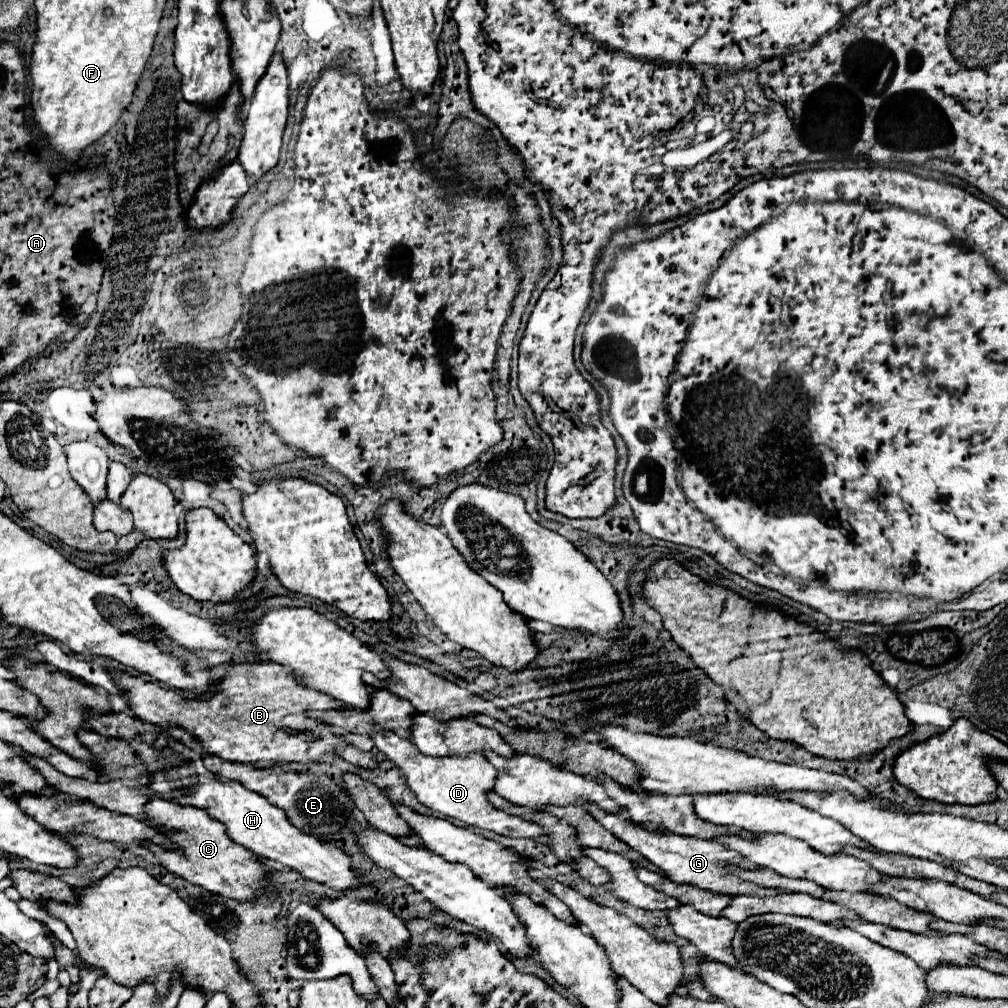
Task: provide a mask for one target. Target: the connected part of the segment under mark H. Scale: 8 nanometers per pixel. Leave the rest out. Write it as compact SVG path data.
M200 759L186 763L182 767L174 767L168 771L152 773L150 777L150 791L158 793L164 799L178 801L182 805L192 805L198 809L206 809L212 819L220 821L226 825L228 837L254 851L260 857L280 861L284 867L298 871L304 879L324 883L336 891L346 891L346 889L358 889L368 885L366 877L360 877L350 863L350 855L346 855L340 847L320 841L312 835L304 835L292 823L288 823L288 817L284 811L268 803L262 795L246 789L242 783L224 779L220 775L210 773Z

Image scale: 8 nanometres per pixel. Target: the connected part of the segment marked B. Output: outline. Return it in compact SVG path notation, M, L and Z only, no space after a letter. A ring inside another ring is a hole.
M278 663L230 665L228 677L214 687L208 699L184 699L178 691L164 689L140 677L130 677L128 673L114 675L118 675L118 685L132 691L126 701L142 721L186 729L204 745L208 755L240 763L314 763L320 761L322 755L336 755L360 769L378 767L372 753L356 749L344 741L342 735L336 735L330 725L306 715L308 709L346 709L346 705L324 691L300 683L288 667ZM304 733L310 733L310 737L304 737Z

